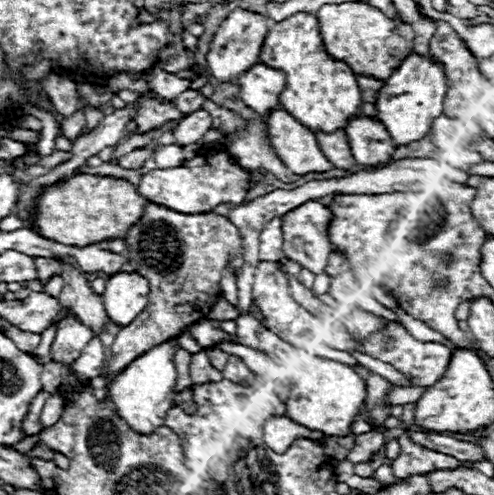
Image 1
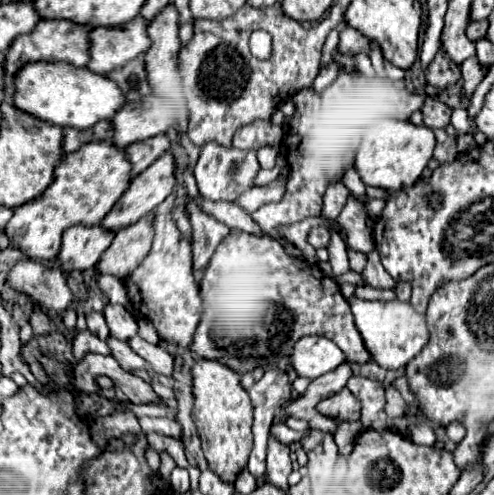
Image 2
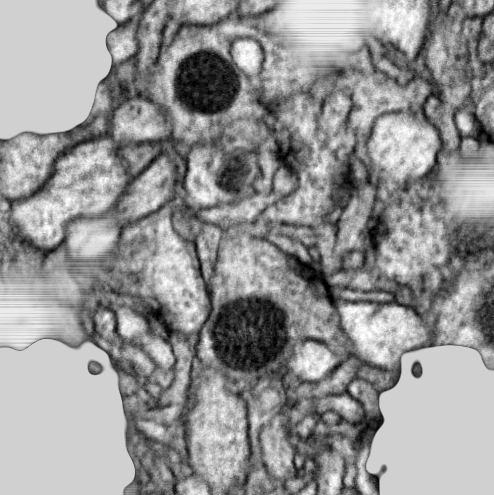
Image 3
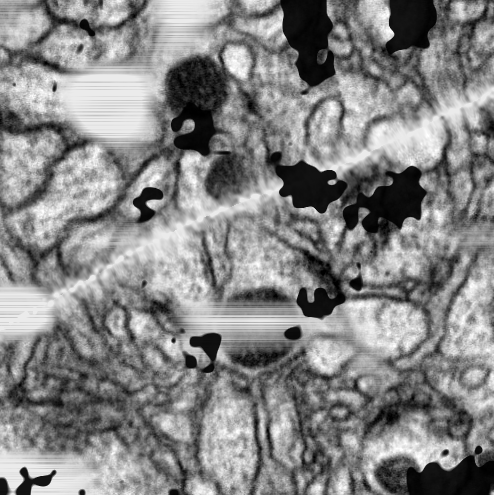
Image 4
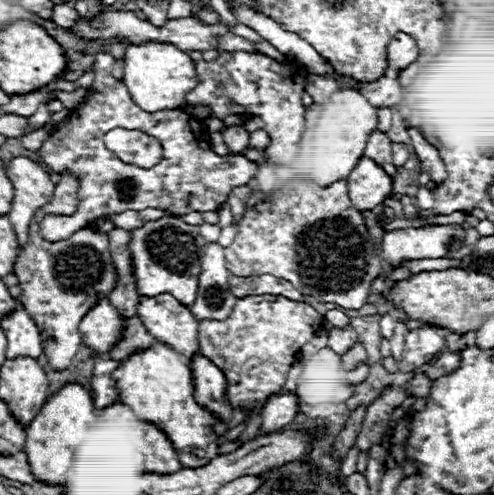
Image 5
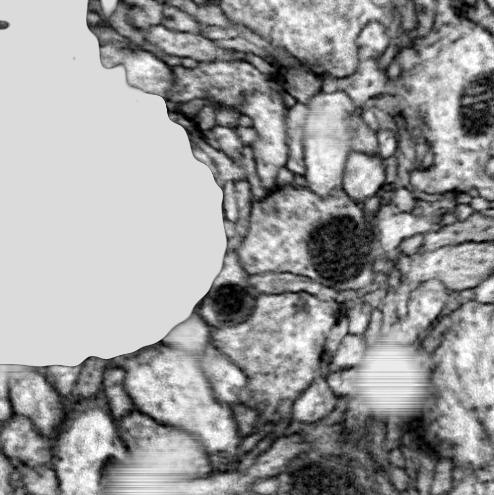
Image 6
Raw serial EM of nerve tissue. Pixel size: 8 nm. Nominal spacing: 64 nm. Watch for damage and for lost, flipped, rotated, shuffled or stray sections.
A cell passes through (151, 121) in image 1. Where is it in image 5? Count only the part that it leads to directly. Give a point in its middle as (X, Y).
(351, 360)

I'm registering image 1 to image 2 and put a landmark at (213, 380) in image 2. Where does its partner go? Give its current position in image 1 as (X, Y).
(113, 205)

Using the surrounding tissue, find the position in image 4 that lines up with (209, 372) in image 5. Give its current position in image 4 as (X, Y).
(111, 231)

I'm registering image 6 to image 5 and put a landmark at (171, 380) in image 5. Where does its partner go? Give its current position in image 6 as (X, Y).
(188, 386)

